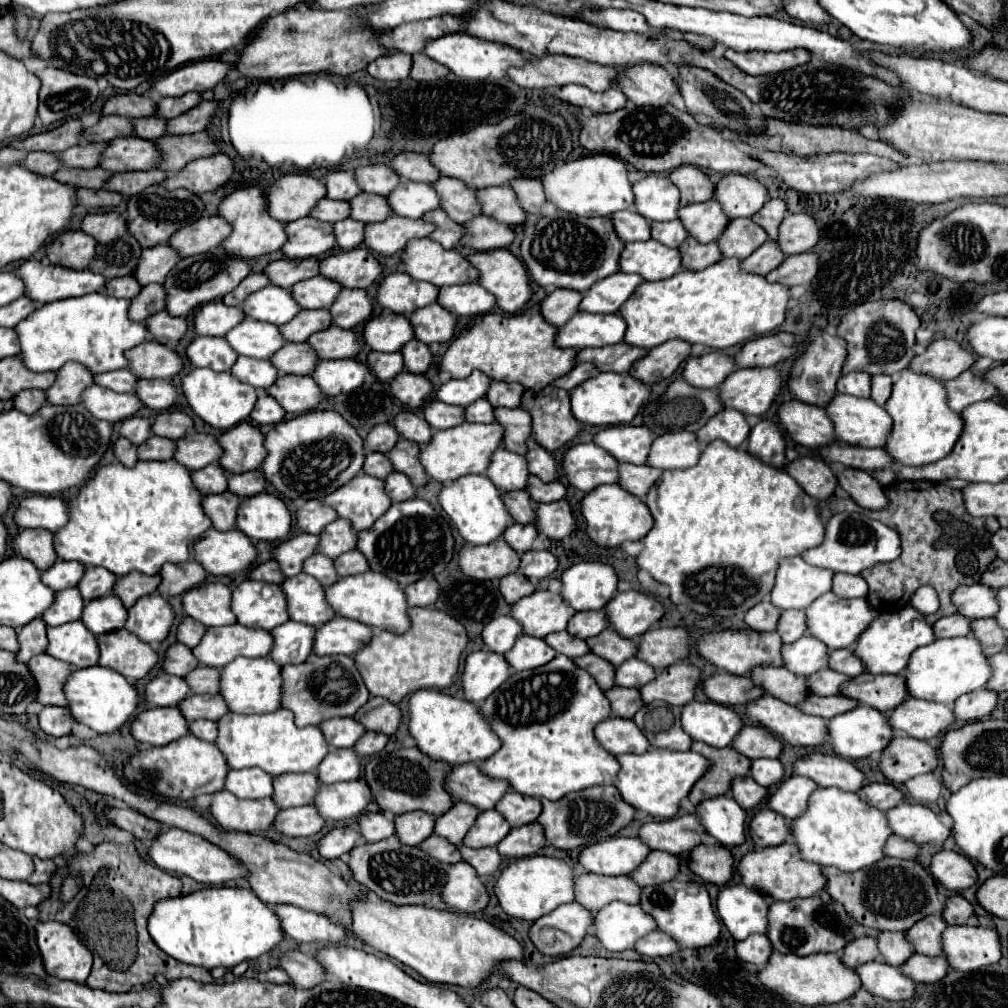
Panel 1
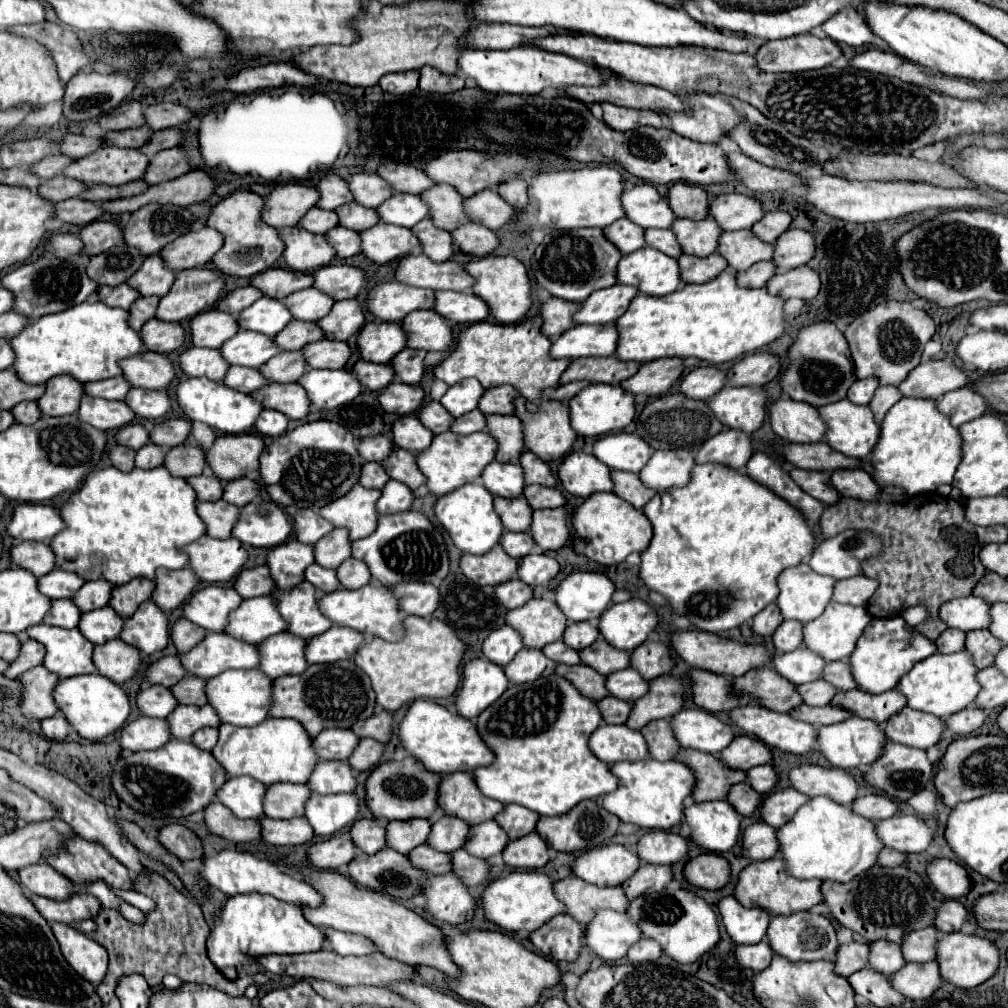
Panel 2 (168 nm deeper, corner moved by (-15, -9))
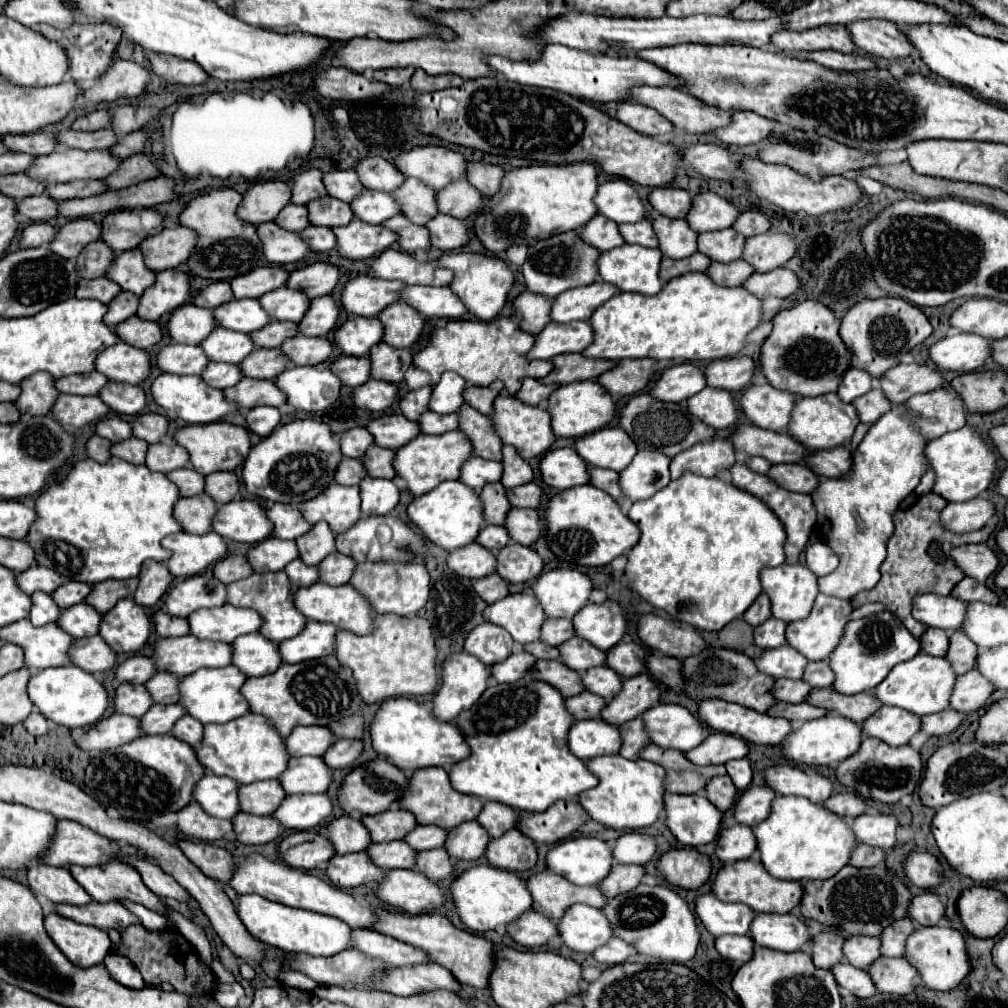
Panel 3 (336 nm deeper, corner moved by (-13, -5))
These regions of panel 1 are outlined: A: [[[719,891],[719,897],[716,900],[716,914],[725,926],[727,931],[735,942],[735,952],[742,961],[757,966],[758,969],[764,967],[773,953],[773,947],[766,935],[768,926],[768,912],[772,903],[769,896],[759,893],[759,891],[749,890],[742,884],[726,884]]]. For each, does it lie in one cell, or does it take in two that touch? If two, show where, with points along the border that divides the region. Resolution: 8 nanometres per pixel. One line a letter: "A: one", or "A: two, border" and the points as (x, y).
A: two, border (765, 934), (753, 933), (736, 941)

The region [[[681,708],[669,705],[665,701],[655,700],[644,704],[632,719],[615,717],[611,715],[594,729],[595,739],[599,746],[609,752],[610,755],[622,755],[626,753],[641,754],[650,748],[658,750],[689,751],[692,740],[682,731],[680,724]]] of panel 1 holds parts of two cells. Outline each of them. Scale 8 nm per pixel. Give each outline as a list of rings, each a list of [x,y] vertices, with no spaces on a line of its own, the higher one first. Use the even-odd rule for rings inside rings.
[[[655,700],[644,704],[632,721],[648,739],[650,748],[684,752],[690,750],[692,740],[682,731],[680,715],[681,708]]]
[[[611,715],[597,723],[594,734],[599,746],[613,756],[626,753],[641,754],[650,749],[648,739],[632,719]]]

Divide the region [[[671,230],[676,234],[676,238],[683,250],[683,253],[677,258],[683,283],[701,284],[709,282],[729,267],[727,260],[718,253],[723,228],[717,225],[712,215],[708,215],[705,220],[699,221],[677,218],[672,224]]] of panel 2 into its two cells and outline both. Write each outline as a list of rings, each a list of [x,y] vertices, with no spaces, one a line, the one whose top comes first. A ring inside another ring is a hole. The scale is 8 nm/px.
[[[712,215],[705,220],[677,218],[671,226],[683,253],[704,258],[718,251],[723,228],[717,225]]]
[[[718,251],[704,258],[682,253],[677,261],[681,279],[683,283],[688,284],[701,284],[714,280],[716,276],[729,267],[727,260]]]

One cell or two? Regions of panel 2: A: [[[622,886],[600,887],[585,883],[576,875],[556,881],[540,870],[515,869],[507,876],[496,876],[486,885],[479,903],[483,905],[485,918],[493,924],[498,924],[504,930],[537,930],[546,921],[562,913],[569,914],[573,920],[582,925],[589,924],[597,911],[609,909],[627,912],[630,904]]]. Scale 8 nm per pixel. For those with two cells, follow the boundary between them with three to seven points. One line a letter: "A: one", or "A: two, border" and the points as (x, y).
A: two, border (557, 881), (554, 884), (555, 895), (563, 903), (565, 912)

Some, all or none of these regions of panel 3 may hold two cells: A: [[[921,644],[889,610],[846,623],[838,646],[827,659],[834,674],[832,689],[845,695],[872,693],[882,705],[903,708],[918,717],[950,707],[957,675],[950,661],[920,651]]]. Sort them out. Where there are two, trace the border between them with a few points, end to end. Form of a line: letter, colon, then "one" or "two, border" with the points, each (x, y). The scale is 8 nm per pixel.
A: two, border (920, 652), (906, 661), (896, 663), (871, 692)

